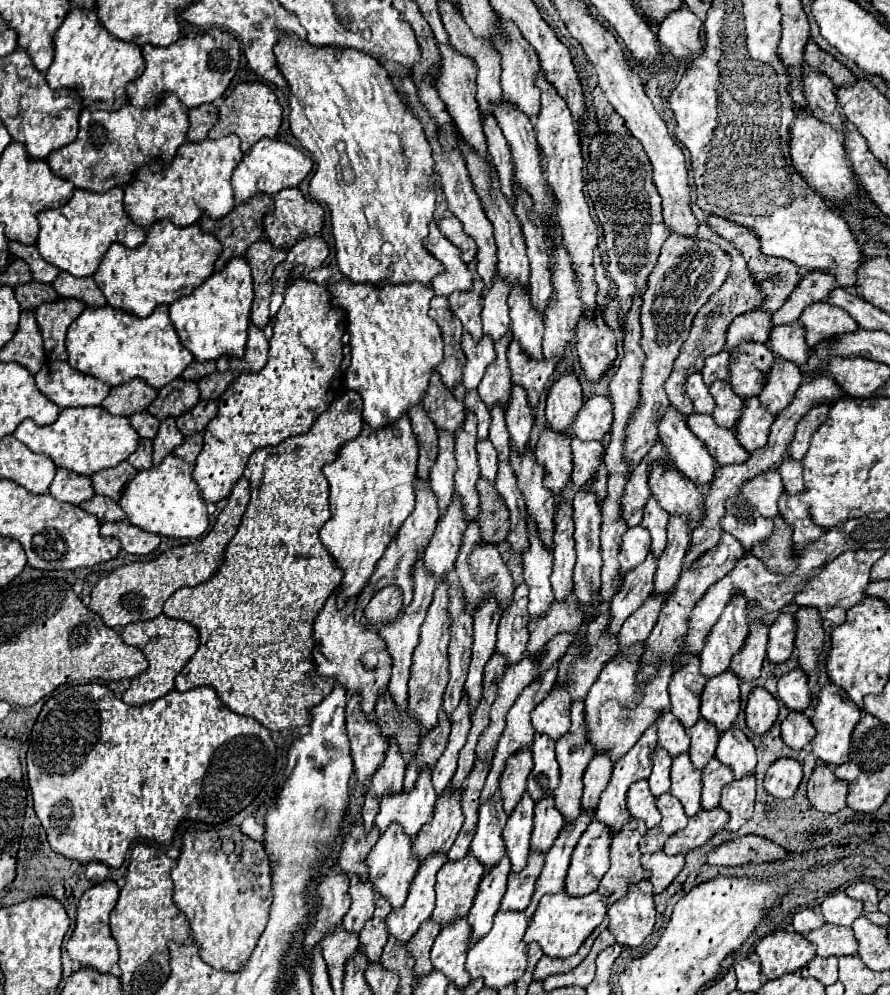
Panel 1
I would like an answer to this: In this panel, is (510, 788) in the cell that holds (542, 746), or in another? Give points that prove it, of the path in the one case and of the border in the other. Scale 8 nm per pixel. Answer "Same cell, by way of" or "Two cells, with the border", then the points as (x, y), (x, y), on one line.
Two cells, with the border (526, 792), (527, 779), (529, 773), (531, 773), (531, 771), (533, 770), (531, 748)

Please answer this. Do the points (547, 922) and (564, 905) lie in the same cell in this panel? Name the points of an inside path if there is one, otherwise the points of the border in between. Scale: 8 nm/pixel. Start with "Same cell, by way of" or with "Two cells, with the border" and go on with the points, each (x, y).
Same cell, by way of (545, 915)

